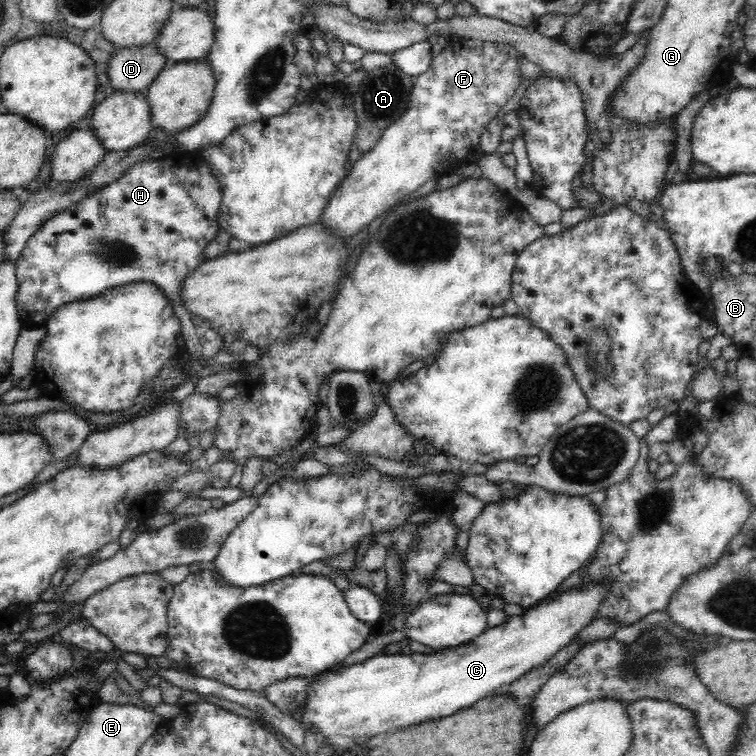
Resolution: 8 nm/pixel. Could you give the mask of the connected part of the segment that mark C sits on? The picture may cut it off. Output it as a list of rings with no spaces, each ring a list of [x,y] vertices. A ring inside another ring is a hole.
[[[603,581],[585,585],[584,589],[577,586],[556,590],[548,594],[546,599],[538,600],[536,604],[524,608],[521,614],[506,616],[506,620],[498,626],[488,627],[482,634],[478,634],[472,641],[464,645],[449,649],[434,651],[433,653],[412,653],[403,655],[374,655],[359,663],[351,663],[347,667],[336,667],[318,676],[311,678],[312,684],[308,687],[307,699],[300,707],[302,727],[314,726],[326,738],[330,748],[344,750],[352,748],[354,744],[362,744],[364,740],[390,728],[408,728],[426,720],[450,716],[462,708],[474,705],[474,702],[488,697],[499,688],[506,688],[514,684],[521,676],[528,674],[537,666],[545,665],[551,658],[565,649],[594,619],[595,612],[602,604],[607,594],[607,585]]]

